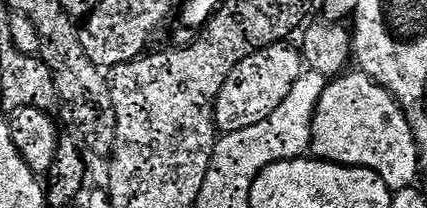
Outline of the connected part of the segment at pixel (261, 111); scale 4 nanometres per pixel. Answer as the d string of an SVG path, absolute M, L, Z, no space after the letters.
M285 42L272 44L270 48L259 50L234 66L217 91L213 106L213 118L222 133L236 132L246 124L255 124L270 116L284 100L290 99L292 92L289 91L301 72L303 57L296 47L288 48L287 45Z

